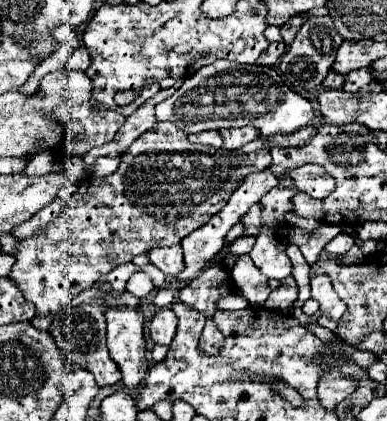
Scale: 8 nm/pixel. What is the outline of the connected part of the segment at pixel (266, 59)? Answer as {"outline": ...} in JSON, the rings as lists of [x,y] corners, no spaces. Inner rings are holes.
{"outline":[[[273,42],[273,44],[269,44],[269,48],[259,56],[257,64],[261,64],[261,66],[275,66],[275,62],[283,56],[283,52],[285,52],[285,44],[283,44],[283,42]]]}

